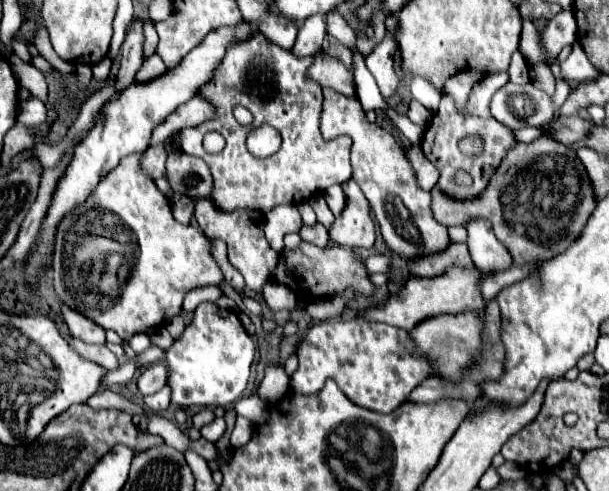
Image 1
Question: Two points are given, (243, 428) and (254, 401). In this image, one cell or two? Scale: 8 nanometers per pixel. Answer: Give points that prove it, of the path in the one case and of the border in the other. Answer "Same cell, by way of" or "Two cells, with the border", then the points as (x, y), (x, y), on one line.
Two cells, with the border (238, 414), (246, 417), (246, 419), (249, 419), (256, 429)

